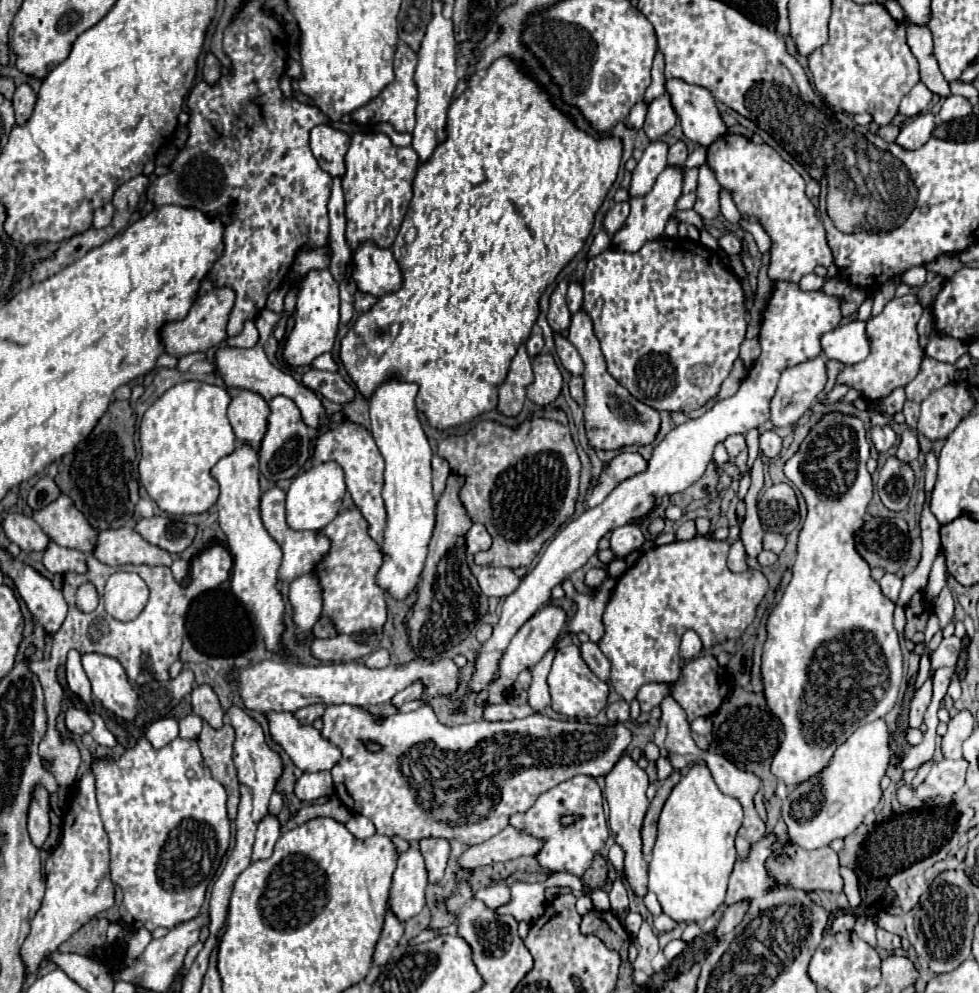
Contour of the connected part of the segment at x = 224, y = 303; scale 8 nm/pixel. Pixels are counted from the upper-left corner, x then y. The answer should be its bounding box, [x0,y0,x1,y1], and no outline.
[161,288,235,358]

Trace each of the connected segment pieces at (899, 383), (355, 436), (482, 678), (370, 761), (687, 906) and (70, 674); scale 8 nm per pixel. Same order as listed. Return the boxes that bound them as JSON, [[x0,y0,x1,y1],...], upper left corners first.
[[837,294,925,400],[313,422,385,542],[469,282,841,694],[323,704,631,846],[647,764,743,922],[67,650,91,704]]

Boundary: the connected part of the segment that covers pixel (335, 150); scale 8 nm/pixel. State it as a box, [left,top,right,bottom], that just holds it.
[311,126,349,176]

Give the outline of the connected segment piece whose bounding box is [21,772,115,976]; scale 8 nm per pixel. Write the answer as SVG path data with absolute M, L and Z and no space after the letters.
M87 772L77 782L77 794L63 820L63 836L59 846L49 854L45 862L45 898L35 918L31 920L31 932L21 946L21 958L25 964L25 974L31 976L37 972L39 964L51 954L57 952L59 944L65 942L73 932L87 924L95 914L111 908L115 904L113 884L109 880L109 840L99 818L95 802L95 780Z

